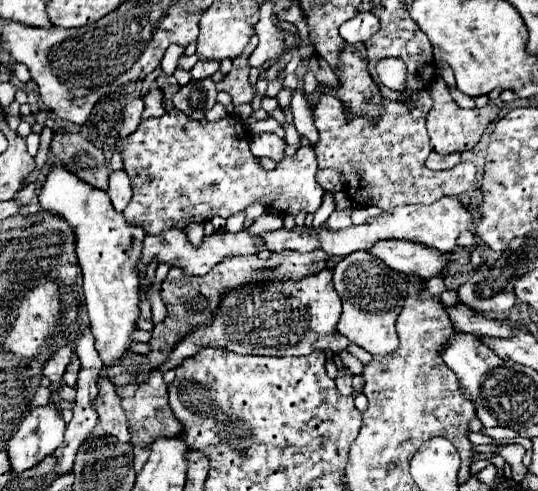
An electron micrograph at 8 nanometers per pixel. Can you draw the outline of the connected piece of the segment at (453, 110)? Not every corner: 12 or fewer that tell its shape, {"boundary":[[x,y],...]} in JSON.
{"boundary":[[443,78],[429,84],[431,148],[465,152],[479,142],[501,104],[463,110]]}

